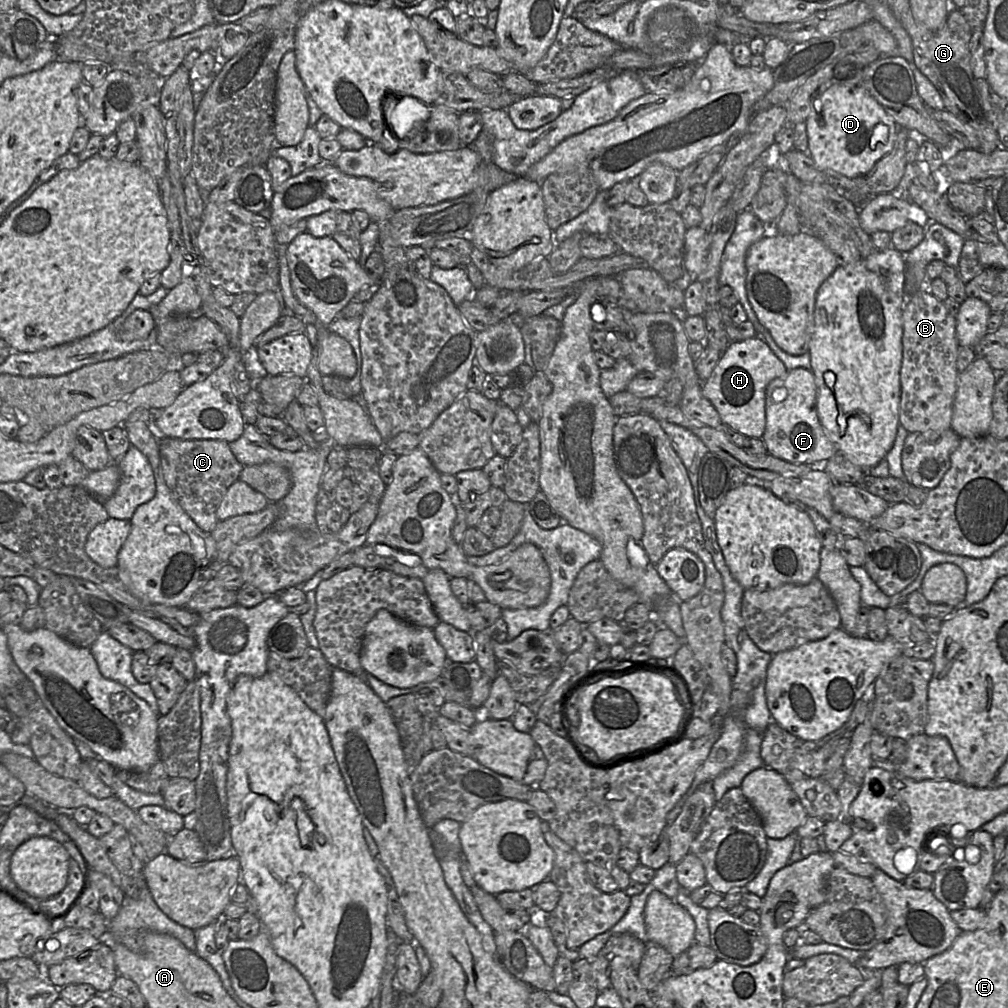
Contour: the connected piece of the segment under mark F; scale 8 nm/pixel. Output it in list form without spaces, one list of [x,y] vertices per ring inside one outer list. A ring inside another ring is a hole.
[[[794,368],[768,384],[765,415],[766,423],[762,439],[767,452],[777,458],[792,463],[812,464],[816,461],[827,460],[839,451],[820,423],[817,412],[817,386],[810,369]],[[778,387],[784,387],[789,392],[782,402],[773,401],[772,392]]]

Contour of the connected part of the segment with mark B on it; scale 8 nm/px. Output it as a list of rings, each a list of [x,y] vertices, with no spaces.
[[[923,288],[912,297],[907,298],[903,308],[902,319],[903,350],[900,370],[899,425],[909,433],[950,429],[959,374],[956,366],[959,348],[956,338],[956,317],[950,314],[943,301],[937,299],[927,288]]]

